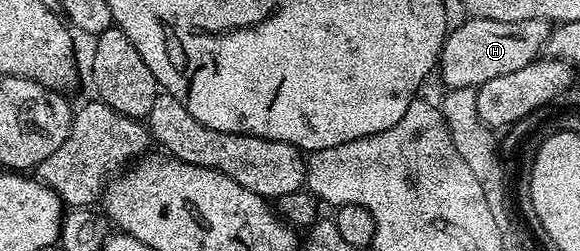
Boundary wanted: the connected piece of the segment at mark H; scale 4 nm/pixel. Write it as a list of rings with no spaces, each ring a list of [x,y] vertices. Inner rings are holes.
[[[482,17],[465,19],[458,29],[457,26],[450,28],[446,36],[439,62],[441,81],[449,89],[471,88],[487,83],[487,79],[511,75],[511,71],[519,71],[519,67],[538,60],[550,32],[550,22],[543,19],[523,19],[515,23]]]

